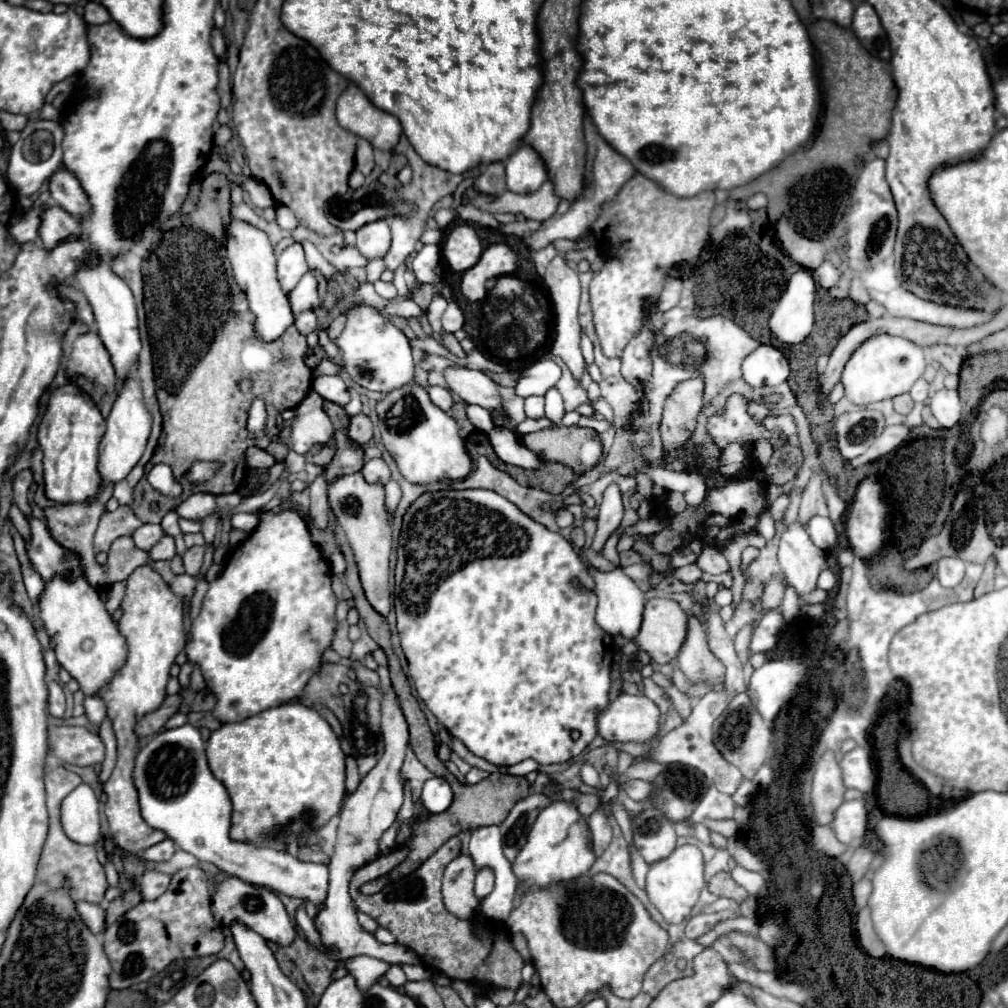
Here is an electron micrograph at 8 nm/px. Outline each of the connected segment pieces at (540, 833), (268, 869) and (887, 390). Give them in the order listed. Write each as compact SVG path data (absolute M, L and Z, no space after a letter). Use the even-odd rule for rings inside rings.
M559 799L551 801L537 817L525 849L517 855L513 863L513 873L519 879L519 891L527 887L545 887L553 881L569 881L573 877L585 875L595 861L595 851L589 837L587 819L577 811L577 799Z
M189 723L163 731L141 747L133 767L133 783L139 793L145 823L163 831L183 851L195 855L199 861L213 863L221 871L251 885L267 887L297 899L309 899L317 907L323 905L327 897L329 865L299 861L287 849L275 849L267 843L231 841L232 804L229 795L221 781L209 773L205 743L199 731Z
M881 333L869 337L855 349L855 353L851 355L843 369L841 383L845 387L845 397L849 401L853 401L855 405L869 405L875 401L893 399L901 393L907 393L913 387L913 383L923 377L925 367L927 363L921 347L903 337Z

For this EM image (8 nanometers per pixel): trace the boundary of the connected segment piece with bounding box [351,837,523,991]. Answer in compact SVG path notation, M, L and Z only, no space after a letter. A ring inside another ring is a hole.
M451 837L449 843L445 843L439 851L433 853L415 873L407 875L405 879L397 881L397 887L393 891L379 891L375 895L363 895L361 885L365 885L371 879L377 879L379 875L387 875L393 871L399 863L407 859L409 847L401 845L393 849L391 853L385 853L371 861L369 865L357 869L357 873L351 879L351 897L357 905L357 909L369 917L373 917L381 927L391 931L399 945L415 951L421 959L431 961L431 935L433 935L433 971L445 973L449 979L461 979L467 983L487 983L493 987L507 987L517 991L521 987L521 967L523 959L521 955L513 949L511 941L505 935L503 925L489 925L485 923L485 935L481 939L473 935L473 921L461 921L453 917L443 901L441 901L441 879L445 867L459 855L461 841L459 837Z

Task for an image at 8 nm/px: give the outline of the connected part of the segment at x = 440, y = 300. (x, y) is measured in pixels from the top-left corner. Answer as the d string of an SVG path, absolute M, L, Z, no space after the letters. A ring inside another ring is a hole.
M436 293L434 299L432 300L430 306L426 311L429 323L432 327L432 336L442 346L443 344L441 341L441 317L445 309L447 308L447 304L447 300L444 297L442 297L439 293Z

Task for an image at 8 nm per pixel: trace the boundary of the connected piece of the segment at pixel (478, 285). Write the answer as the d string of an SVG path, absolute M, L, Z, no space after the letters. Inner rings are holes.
M491 243L477 265L463 273L463 295L469 299L485 299L495 279L517 271L517 253L507 243Z

